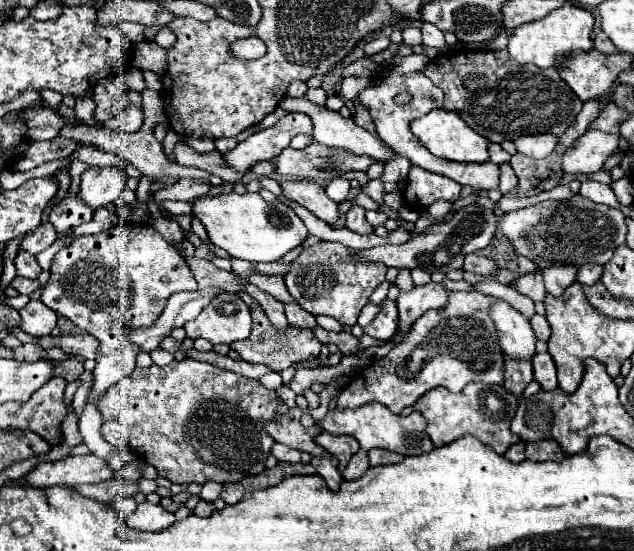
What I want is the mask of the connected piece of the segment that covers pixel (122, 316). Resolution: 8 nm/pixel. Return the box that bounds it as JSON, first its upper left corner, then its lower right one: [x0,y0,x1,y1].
[40,223,198,395]

